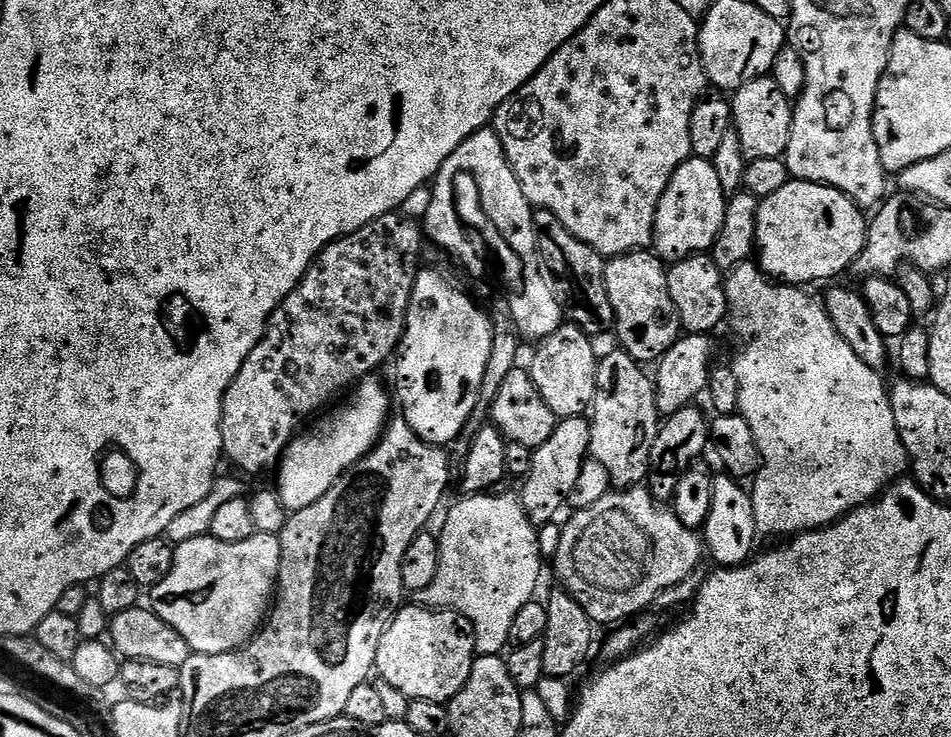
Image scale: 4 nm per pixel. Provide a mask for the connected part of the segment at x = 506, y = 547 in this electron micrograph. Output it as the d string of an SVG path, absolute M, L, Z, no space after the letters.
M496 494L465 495L465 500L458 501L449 510L444 520L444 529L438 532L438 572L430 586L416 594L417 603L421 607L454 611L471 622L475 634L475 650L479 656L501 655L509 647L511 623L522 606L535 599L542 574L538 528L526 514L519 495L492 495Z

